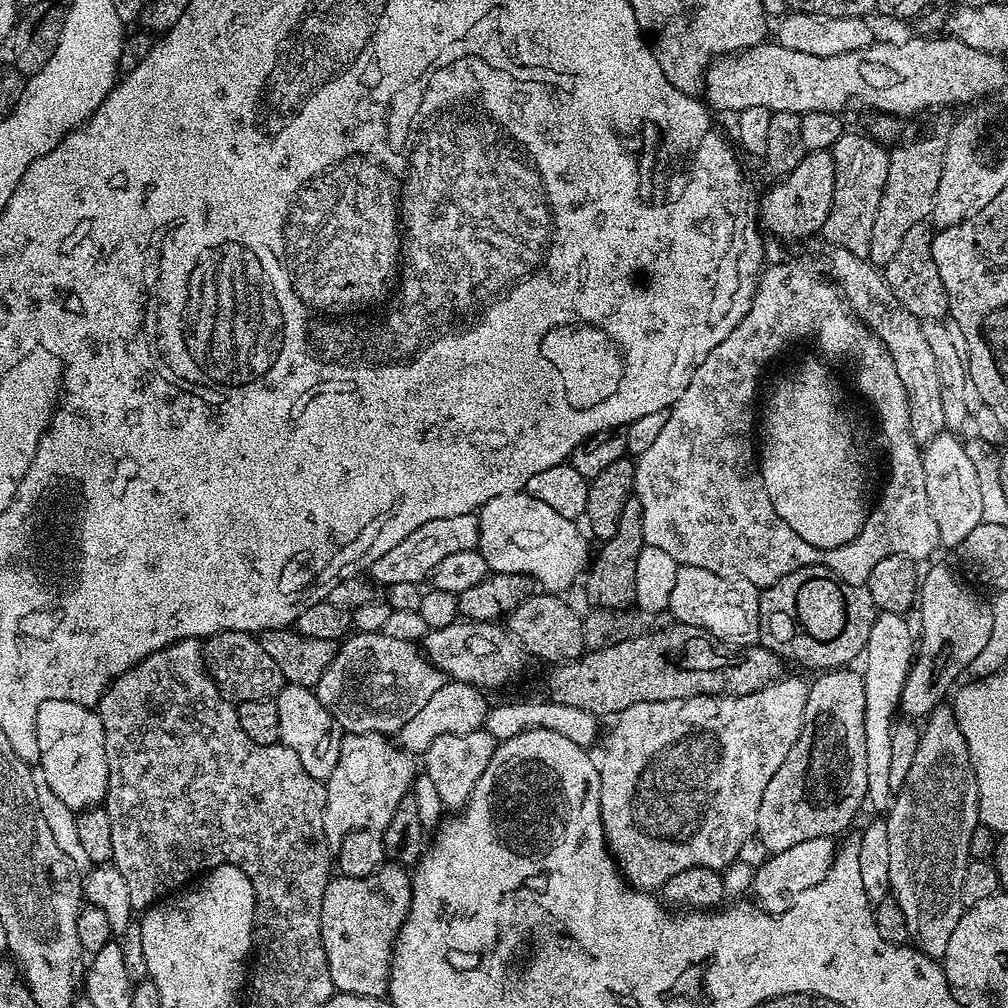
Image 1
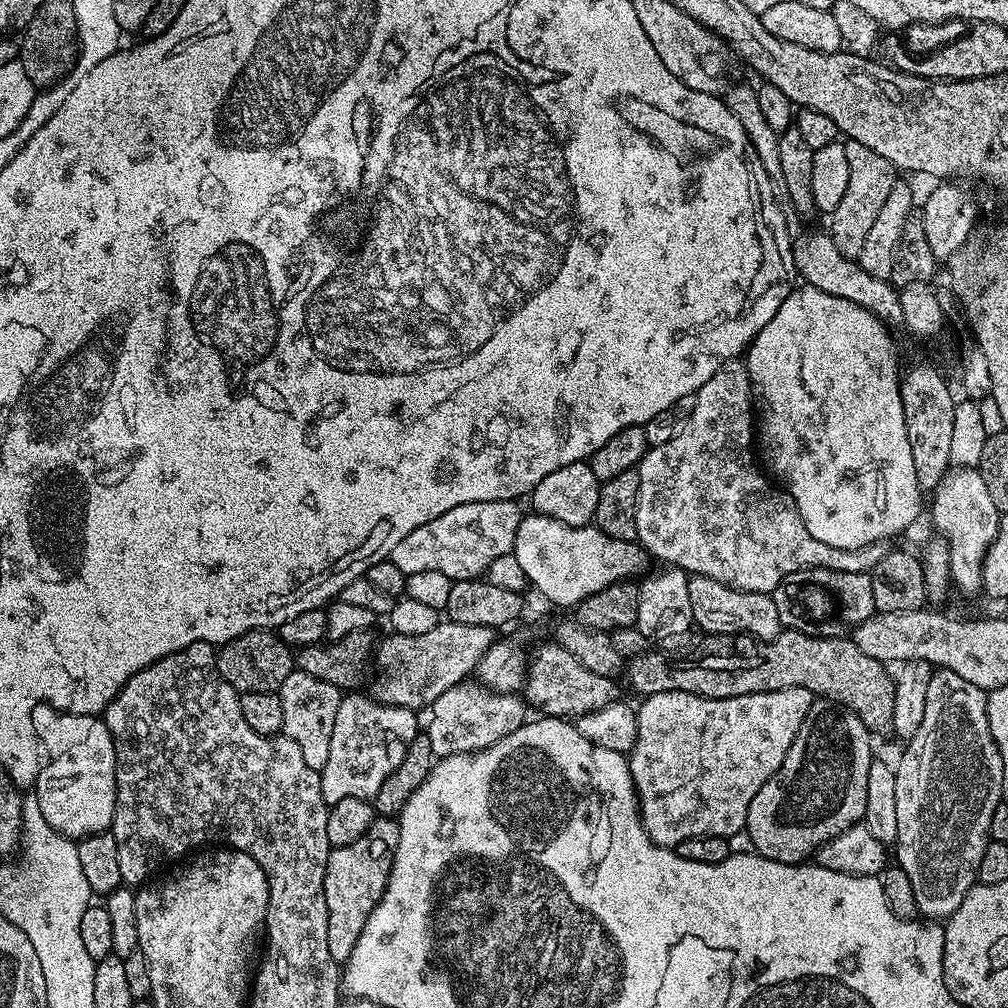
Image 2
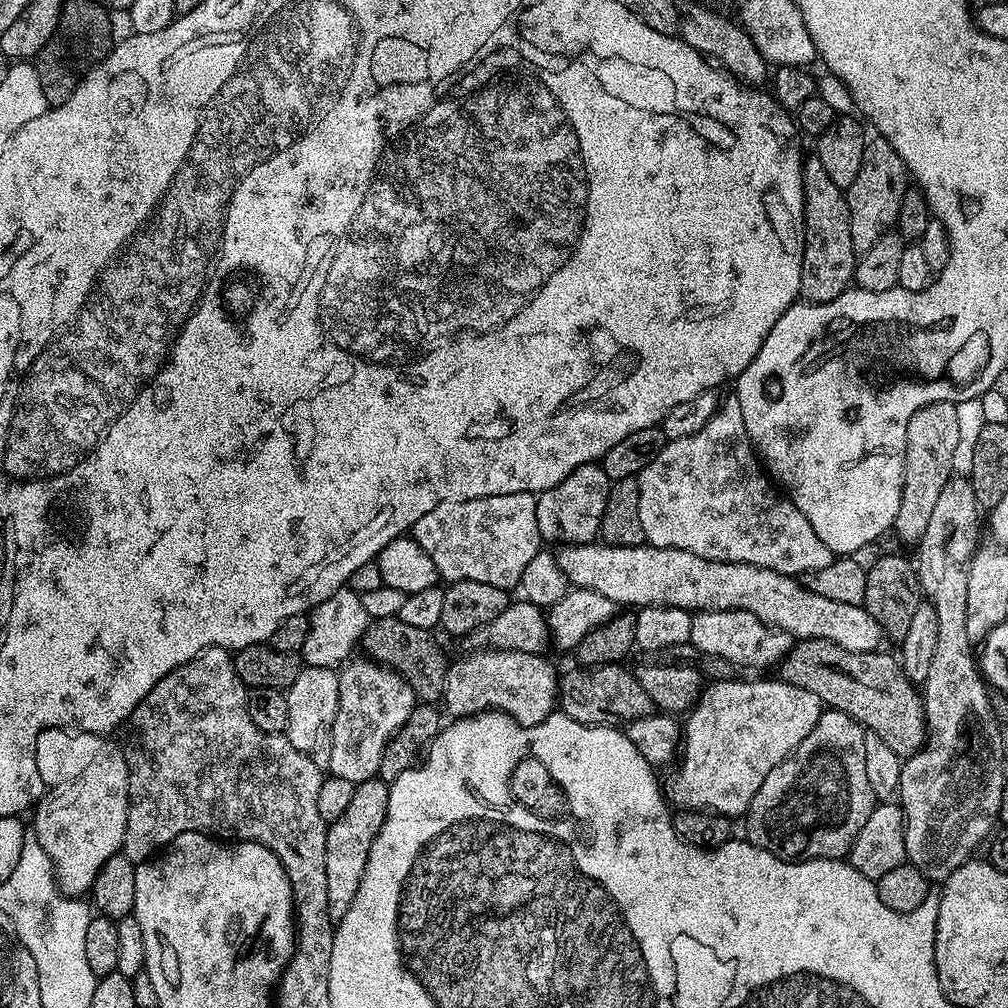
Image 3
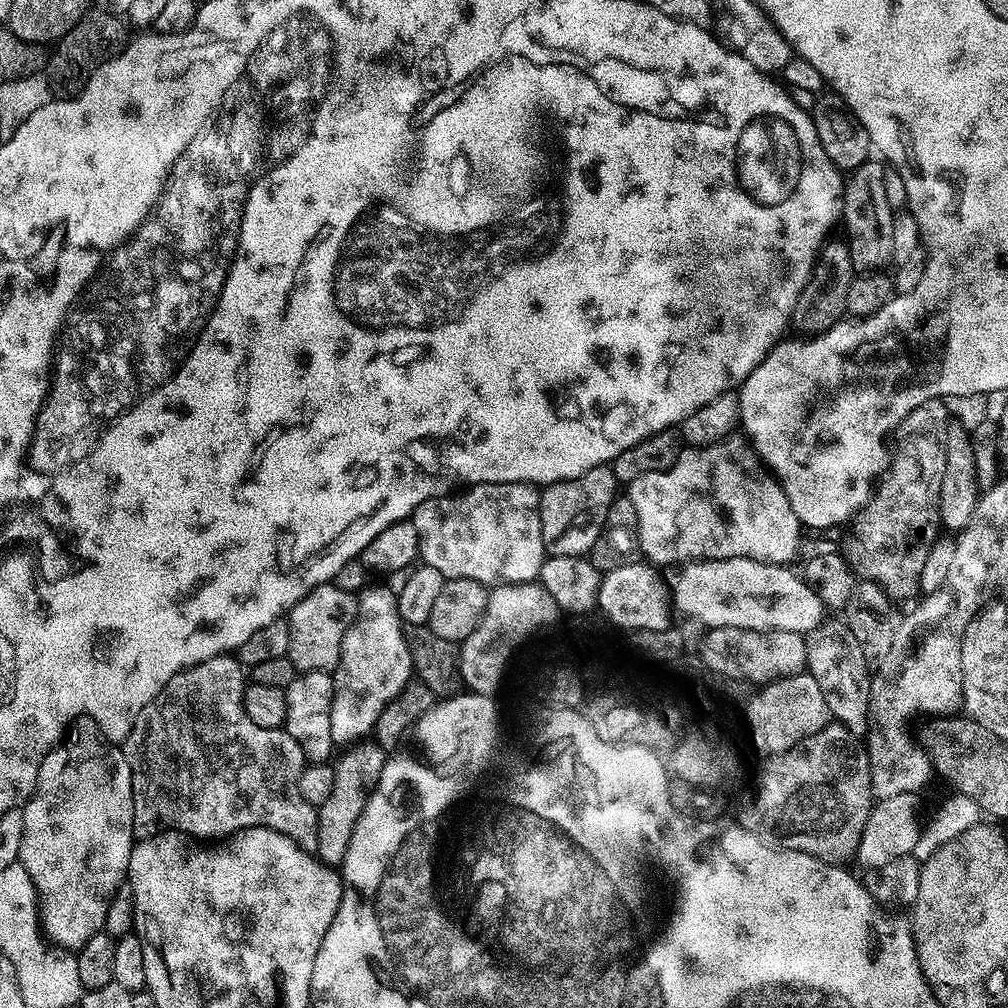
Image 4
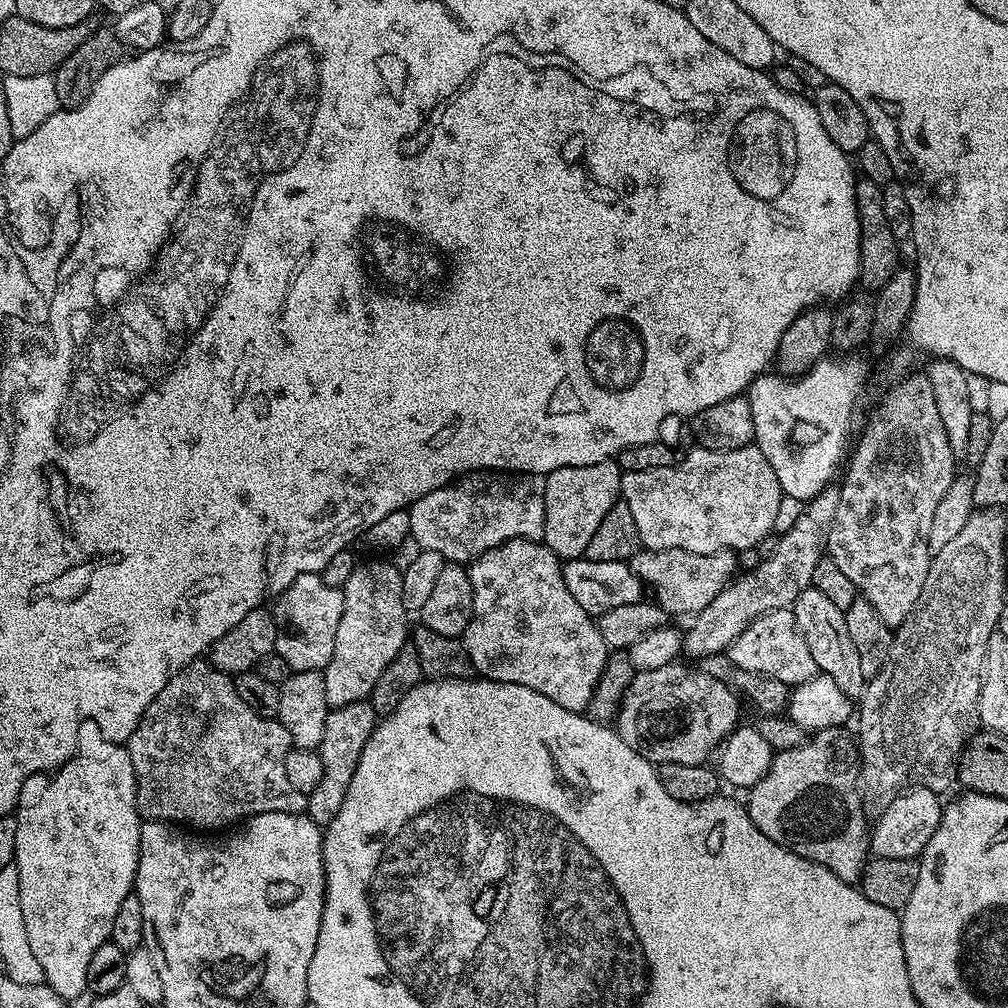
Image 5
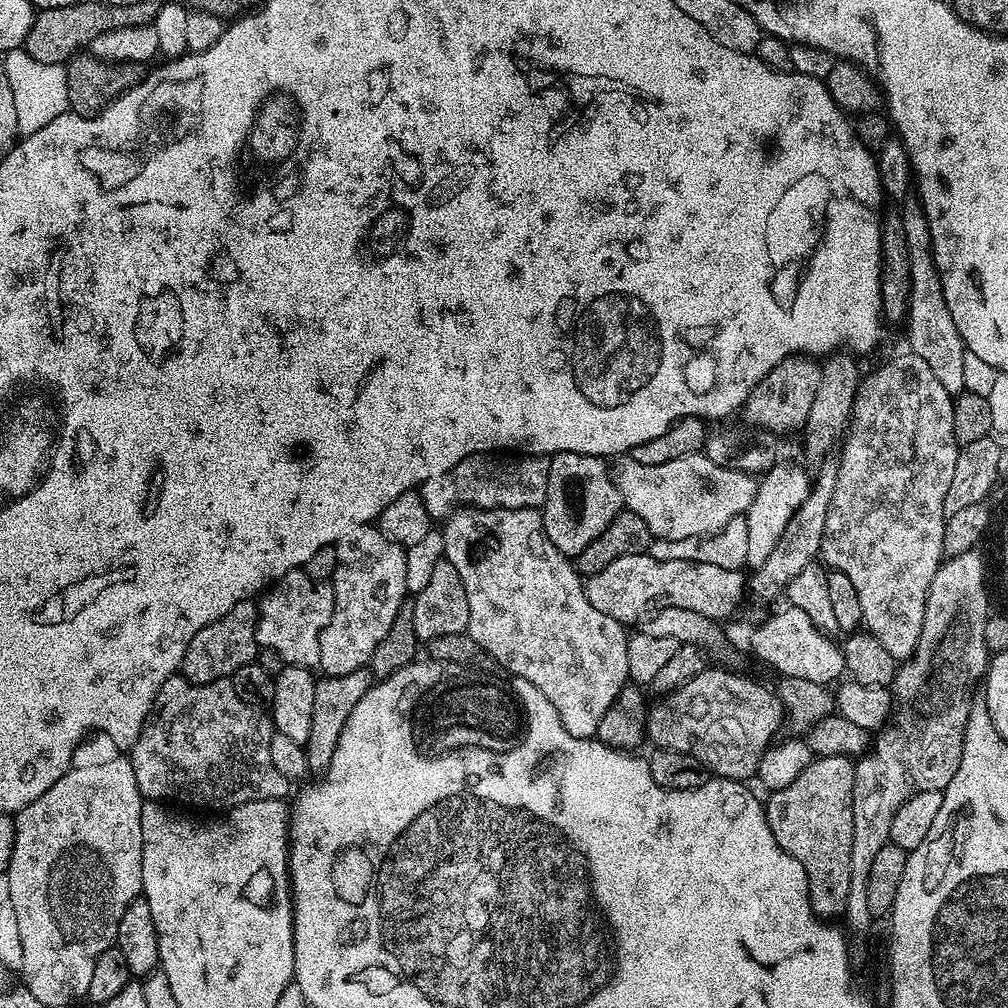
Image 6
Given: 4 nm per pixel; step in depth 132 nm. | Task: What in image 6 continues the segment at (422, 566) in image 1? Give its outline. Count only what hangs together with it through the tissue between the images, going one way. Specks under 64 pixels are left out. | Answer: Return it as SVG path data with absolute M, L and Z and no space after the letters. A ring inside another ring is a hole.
M500 454L471 456L458 466L430 478L418 491L433 521L444 522L458 508L534 508L539 509L546 498L548 460L543 456L517 455L517 460L504 460Z

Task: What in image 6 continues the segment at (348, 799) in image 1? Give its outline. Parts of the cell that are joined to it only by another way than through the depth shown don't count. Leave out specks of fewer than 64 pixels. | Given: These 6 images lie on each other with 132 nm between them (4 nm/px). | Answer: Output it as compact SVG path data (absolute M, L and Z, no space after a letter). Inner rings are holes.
M365 526L350 530L350 534L337 540L334 547L336 569L330 581L334 590L334 614L326 630L322 630L320 639L318 668L324 676L341 676L359 668L368 668L378 642L382 642L382 638L386 638L386 633L390 631L390 626L394 626L394 618L398 618L398 610L409 595L406 586L406 548L396 544L380 532L378 527Z

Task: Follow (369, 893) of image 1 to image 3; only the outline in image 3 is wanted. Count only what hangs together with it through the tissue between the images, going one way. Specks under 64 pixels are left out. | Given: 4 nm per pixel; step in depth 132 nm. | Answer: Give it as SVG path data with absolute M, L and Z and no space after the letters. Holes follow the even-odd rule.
M373 778L356 785L354 798L350 798L350 806L346 806L342 818L328 824L326 902L330 906L330 918L334 922L342 919L346 910L350 910L350 902L354 902L354 894L358 894L358 886L366 870L366 858L370 858L370 846L374 846L374 838L378 838L378 830L382 830L382 822L386 822L387 809L388 785L379 778Z

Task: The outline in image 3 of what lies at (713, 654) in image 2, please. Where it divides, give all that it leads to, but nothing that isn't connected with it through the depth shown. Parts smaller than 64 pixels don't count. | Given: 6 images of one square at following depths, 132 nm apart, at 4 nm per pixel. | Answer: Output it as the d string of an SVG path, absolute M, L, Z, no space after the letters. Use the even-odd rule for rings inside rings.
M796 640L792 649L784 655L784 659L778 665L779 679L787 684L802 686L810 690L810 694L818 694L821 705L837 712L844 712L851 720L856 721L861 728L871 735L882 738L894 754L902 758L913 756L916 751L924 747L928 735L928 720L924 717L924 701L917 685L904 677L904 671L900 668L900 661L885 650L875 652L851 652L842 650L829 640Z

